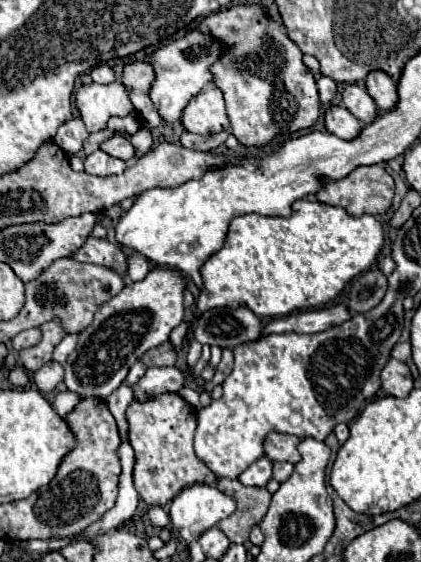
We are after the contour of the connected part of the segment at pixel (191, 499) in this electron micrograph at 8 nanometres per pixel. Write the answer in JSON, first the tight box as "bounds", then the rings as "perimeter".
{"bounds":[169,484,233,542],"perimeter":[[[193,484],[177,494],[169,508],[169,518],[179,538],[191,542],[205,530],[213,528],[219,520],[233,514],[233,498],[219,492],[209,484]]]}

